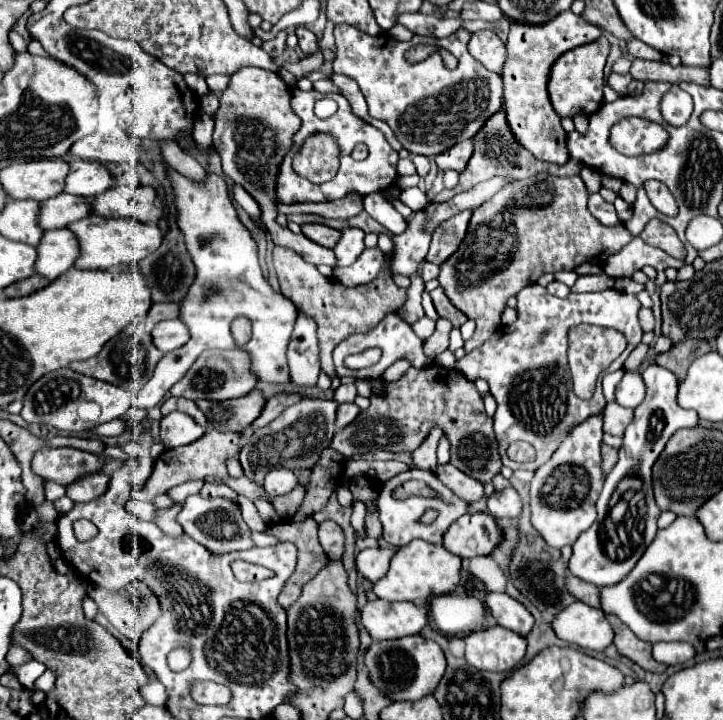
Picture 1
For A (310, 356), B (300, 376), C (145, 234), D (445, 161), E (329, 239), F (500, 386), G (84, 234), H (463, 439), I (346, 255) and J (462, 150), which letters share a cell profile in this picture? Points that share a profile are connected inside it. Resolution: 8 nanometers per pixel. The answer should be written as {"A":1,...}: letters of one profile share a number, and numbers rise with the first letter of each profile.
{"A":1,"B":1,"C":2,"D":3,"E":4,"F":5,"G":2,"H":6,"I":7,"J":3}

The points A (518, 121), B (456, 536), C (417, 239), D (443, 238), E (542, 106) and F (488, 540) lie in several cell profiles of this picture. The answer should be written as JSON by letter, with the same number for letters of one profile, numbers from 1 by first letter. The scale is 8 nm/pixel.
{"A":1,"B":2,"C":3,"D":4,"E":1,"F":2}

